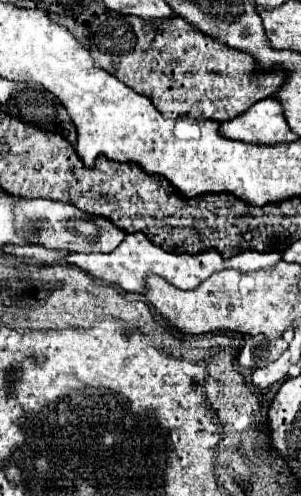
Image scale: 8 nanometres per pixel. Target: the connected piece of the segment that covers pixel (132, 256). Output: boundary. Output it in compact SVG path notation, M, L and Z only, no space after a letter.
M130 233L124 237L124 241L118 245L116 251L112 253L68 253L66 255L66 263L68 265L76 265L78 269L90 273L96 279L102 279L106 283L114 283L118 287L122 287L128 293L140 293L144 291L144 279L148 273L156 273L160 277L164 277L168 283L176 285L178 289L196 289L206 277L210 277L216 271L224 271L224 269L238 269L242 273L246 271L260 271L260 269L270 269L274 267L278 261L282 261L282 255L276 251L270 253L258 253L258 251L244 251L238 253L230 259L224 259L218 251L206 251L206 253L198 253L198 255L188 255L188 253L168 253L164 249L160 249L158 245L154 245L150 239L146 239L146 235L142 233Z

